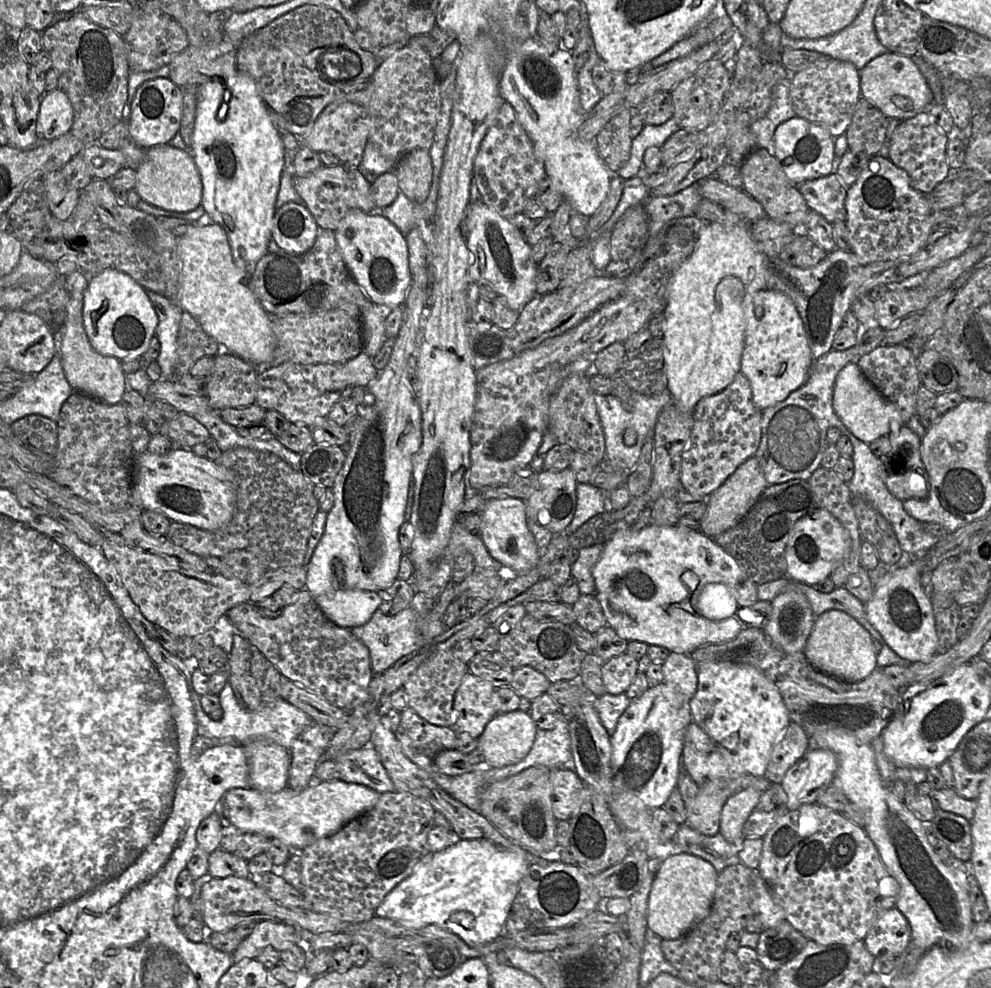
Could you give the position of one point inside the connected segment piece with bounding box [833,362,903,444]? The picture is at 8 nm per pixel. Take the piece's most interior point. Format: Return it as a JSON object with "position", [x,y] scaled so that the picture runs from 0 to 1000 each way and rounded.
{"position":[876,421]}

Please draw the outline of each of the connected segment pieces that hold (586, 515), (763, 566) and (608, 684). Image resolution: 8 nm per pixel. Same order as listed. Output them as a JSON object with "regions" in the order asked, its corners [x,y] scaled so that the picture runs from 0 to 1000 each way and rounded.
{"regions":[[[[594,489],[582,490],[581,504],[580,520],[571,539],[579,539],[594,525],[610,517],[610,499]]],[[[798,486],[775,491],[750,525],[718,546],[737,561],[764,592],[793,583],[792,556],[801,530],[822,515],[815,487]]],[[[634,661],[610,669],[607,673],[607,685],[612,701],[623,703],[631,700],[643,681],[644,669]]]]}

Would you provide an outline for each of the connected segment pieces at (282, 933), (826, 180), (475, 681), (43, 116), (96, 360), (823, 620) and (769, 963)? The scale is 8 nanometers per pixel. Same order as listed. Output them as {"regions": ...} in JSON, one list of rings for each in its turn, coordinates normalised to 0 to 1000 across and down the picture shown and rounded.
{"regions":[[[[269,931],[262,932],[254,944],[246,949],[235,963],[235,974],[258,971],[268,959],[274,959],[283,964],[297,956],[305,956],[308,947],[307,943],[295,936]]],[[[842,175],[804,188],[816,213],[829,218],[837,226],[852,225],[855,190]]],[[[472,679],[460,698],[457,718],[459,719],[459,732],[456,736],[458,740],[461,743],[472,742],[476,747],[482,748],[493,730],[503,723],[499,695]]],[[[58,89],[42,97],[37,122],[39,141],[51,143],[69,135],[74,122],[75,111],[66,93]]],[[[71,297],[63,330],[59,334],[59,353],[62,356],[64,373],[75,395],[88,399],[109,409],[122,408],[128,394],[127,379],[123,366],[106,360],[92,349],[84,328],[84,297]]],[[[836,617],[823,624],[810,660],[825,679],[855,691],[865,691],[876,686],[885,675],[880,649],[878,641],[860,623],[849,617]]],[[[791,931],[767,944],[762,960],[764,973],[770,981],[784,983],[802,970],[815,953],[816,951],[808,943]]]]}

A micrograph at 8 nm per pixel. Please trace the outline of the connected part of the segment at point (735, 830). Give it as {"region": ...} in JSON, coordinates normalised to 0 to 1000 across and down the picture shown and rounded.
{"region":[[[755,798],[738,806],[732,813],[726,843],[737,853],[748,855],[752,849],[750,837],[758,822],[765,814],[768,802]]]}

